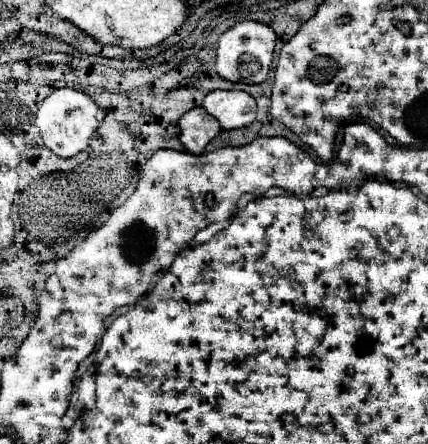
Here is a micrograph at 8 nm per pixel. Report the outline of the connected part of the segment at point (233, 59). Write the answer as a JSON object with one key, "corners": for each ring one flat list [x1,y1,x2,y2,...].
{"corners":[[242,21,220,37,216,51,216,71,220,77,228,81,262,83,270,73,274,47,276,47,276,33,272,31,272,27,258,21]]}

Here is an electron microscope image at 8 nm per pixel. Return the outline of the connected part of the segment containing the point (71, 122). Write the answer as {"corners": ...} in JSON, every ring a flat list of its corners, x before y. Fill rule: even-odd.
{"corners":[[66,87,66,89,56,89,52,95,44,99,36,115,36,125,42,133,44,145,52,153,56,153,58,157,74,157,88,147,90,137,96,133,104,117,106,117,106,111,98,107,90,95]]}

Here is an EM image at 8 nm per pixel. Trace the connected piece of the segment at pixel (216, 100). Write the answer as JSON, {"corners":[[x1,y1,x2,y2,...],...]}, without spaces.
{"corners":[[210,91,202,107,218,119,222,129,246,127,256,119,256,101,244,91]]}

